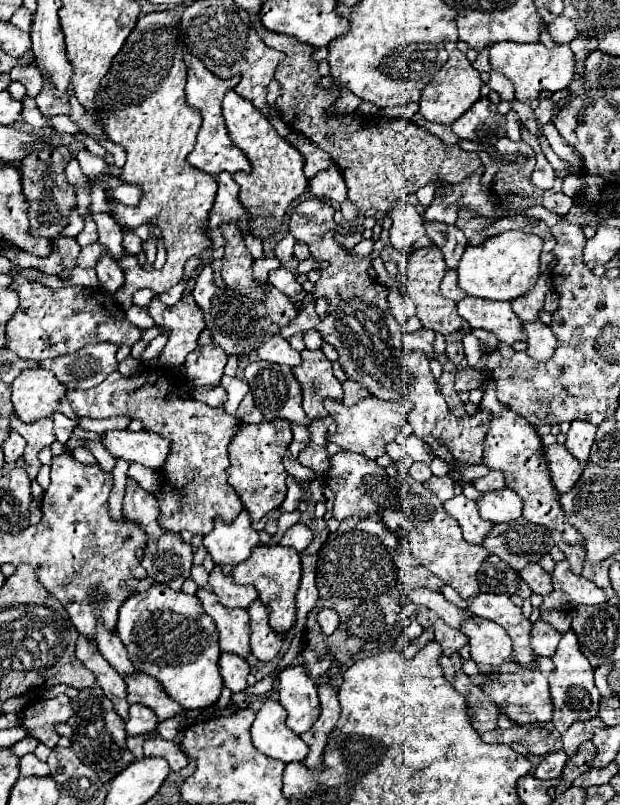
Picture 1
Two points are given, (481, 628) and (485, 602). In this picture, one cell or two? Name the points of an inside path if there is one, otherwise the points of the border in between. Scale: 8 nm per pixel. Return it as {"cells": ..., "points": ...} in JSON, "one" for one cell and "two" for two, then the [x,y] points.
{"cells":"two","points":[[473,614],[490,619],[490,621],[494,621],[494,623],[501,625],[506,630],[514,646],[515,662]]}

